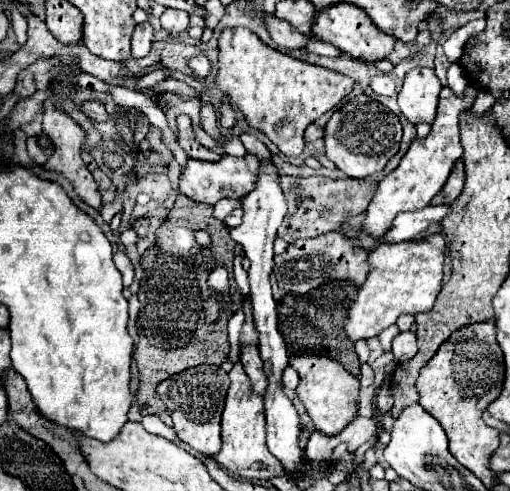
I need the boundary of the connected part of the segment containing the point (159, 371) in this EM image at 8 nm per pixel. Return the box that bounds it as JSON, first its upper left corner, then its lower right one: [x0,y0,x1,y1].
[134,196,236,426]

